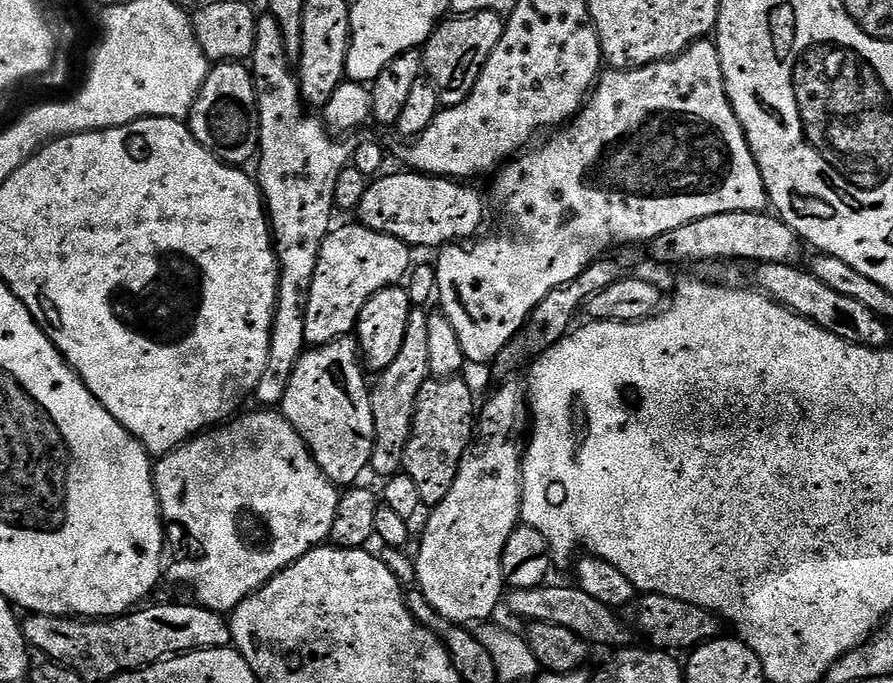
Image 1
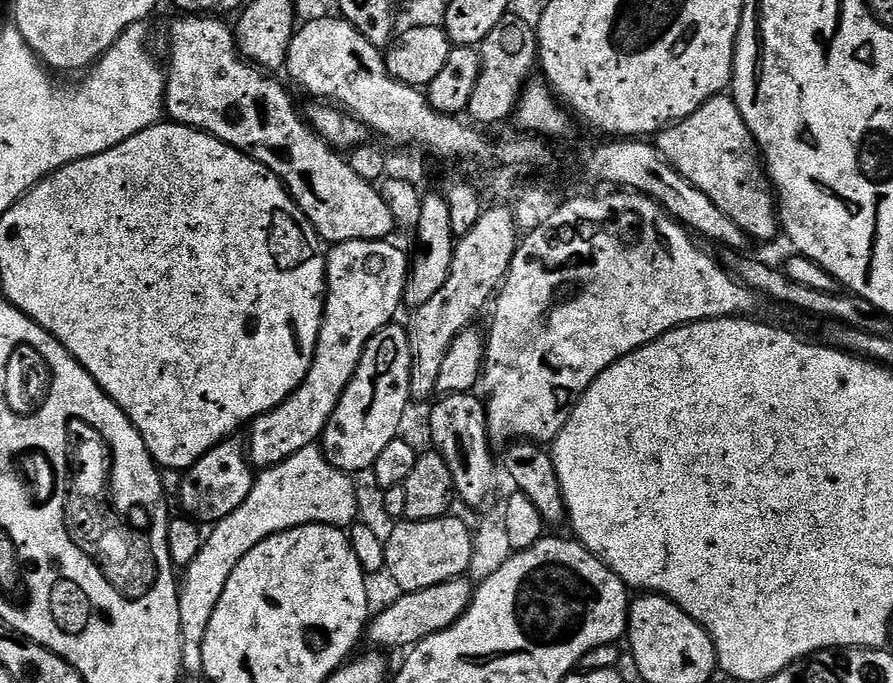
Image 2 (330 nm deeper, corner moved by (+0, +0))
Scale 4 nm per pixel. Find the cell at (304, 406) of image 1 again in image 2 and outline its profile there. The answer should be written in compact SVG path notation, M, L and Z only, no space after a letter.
M393 322L370 338L358 370L346 386L322 437L324 456L336 468L349 474L367 473L378 462L378 454L401 435L400 423L412 400L410 342L403 323Z

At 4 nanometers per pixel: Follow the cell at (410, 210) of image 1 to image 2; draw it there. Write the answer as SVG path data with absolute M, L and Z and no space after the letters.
M182 14L178 19L171 22L168 28L168 44L171 48L168 56L168 64L166 60L166 79L164 81L164 107L166 116L169 121L177 124L185 124L191 128L197 128L199 132L209 132L211 136L217 136L222 142L226 142L230 146L239 148L242 152L264 164L271 170L278 179L282 181L288 193L292 196L292 201L302 210L302 214L306 214L306 218L316 227L316 233L320 235L321 241L327 242L329 245L341 244L342 242L350 242L351 240L383 240L391 237L394 232L394 221L390 214L390 206L386 206L386 202L381 198L379 191L373 185L367 184L362 178L358 178L358 174L354 174L354 170L350 170L347 159L332 145L325 142L322 137L316 135L316 131L310 127L307 119L296 109L294 101L288 97L288 92L276 80L271 80L271 75L265 74L261 69L251 65L240 54L240 49L236 47L236 38L233 29L228 27L212 14Z

